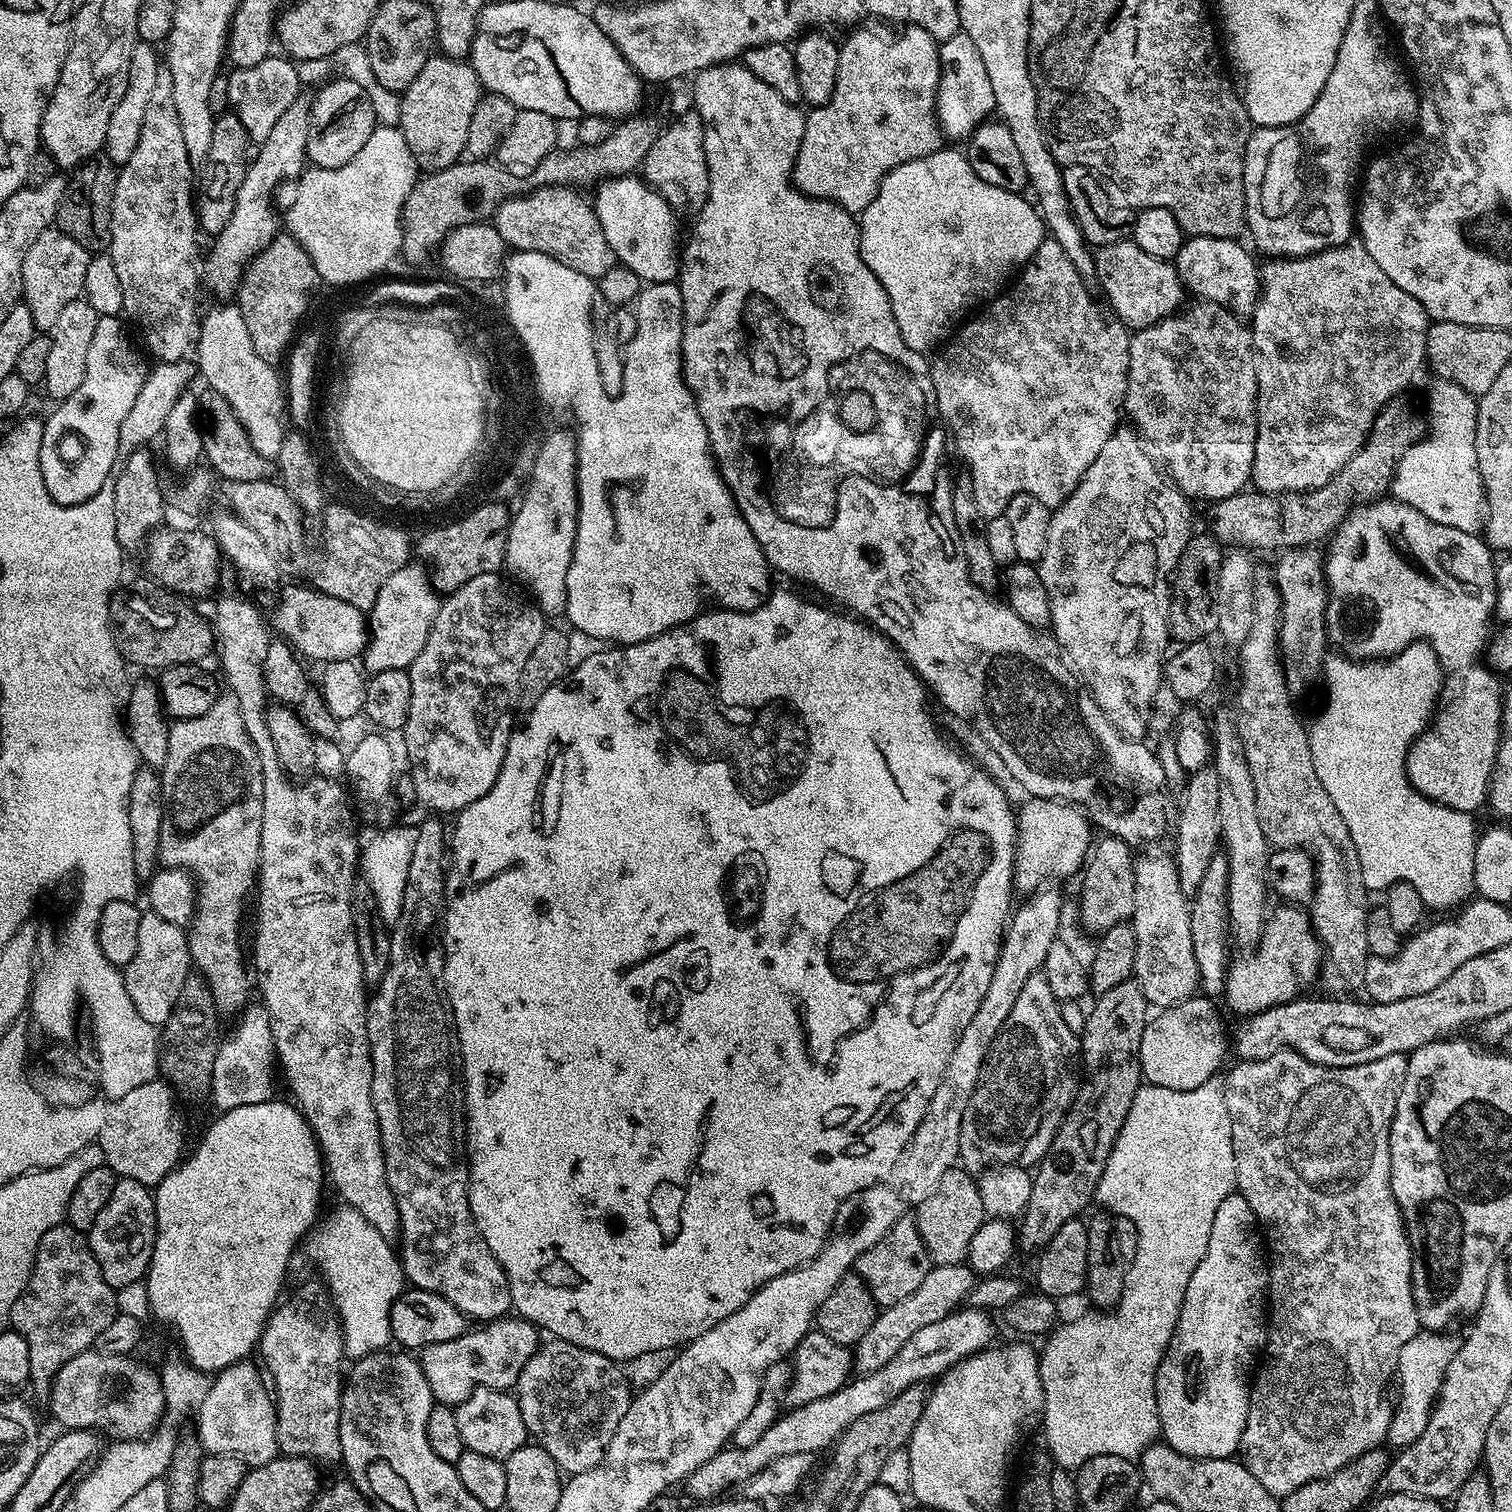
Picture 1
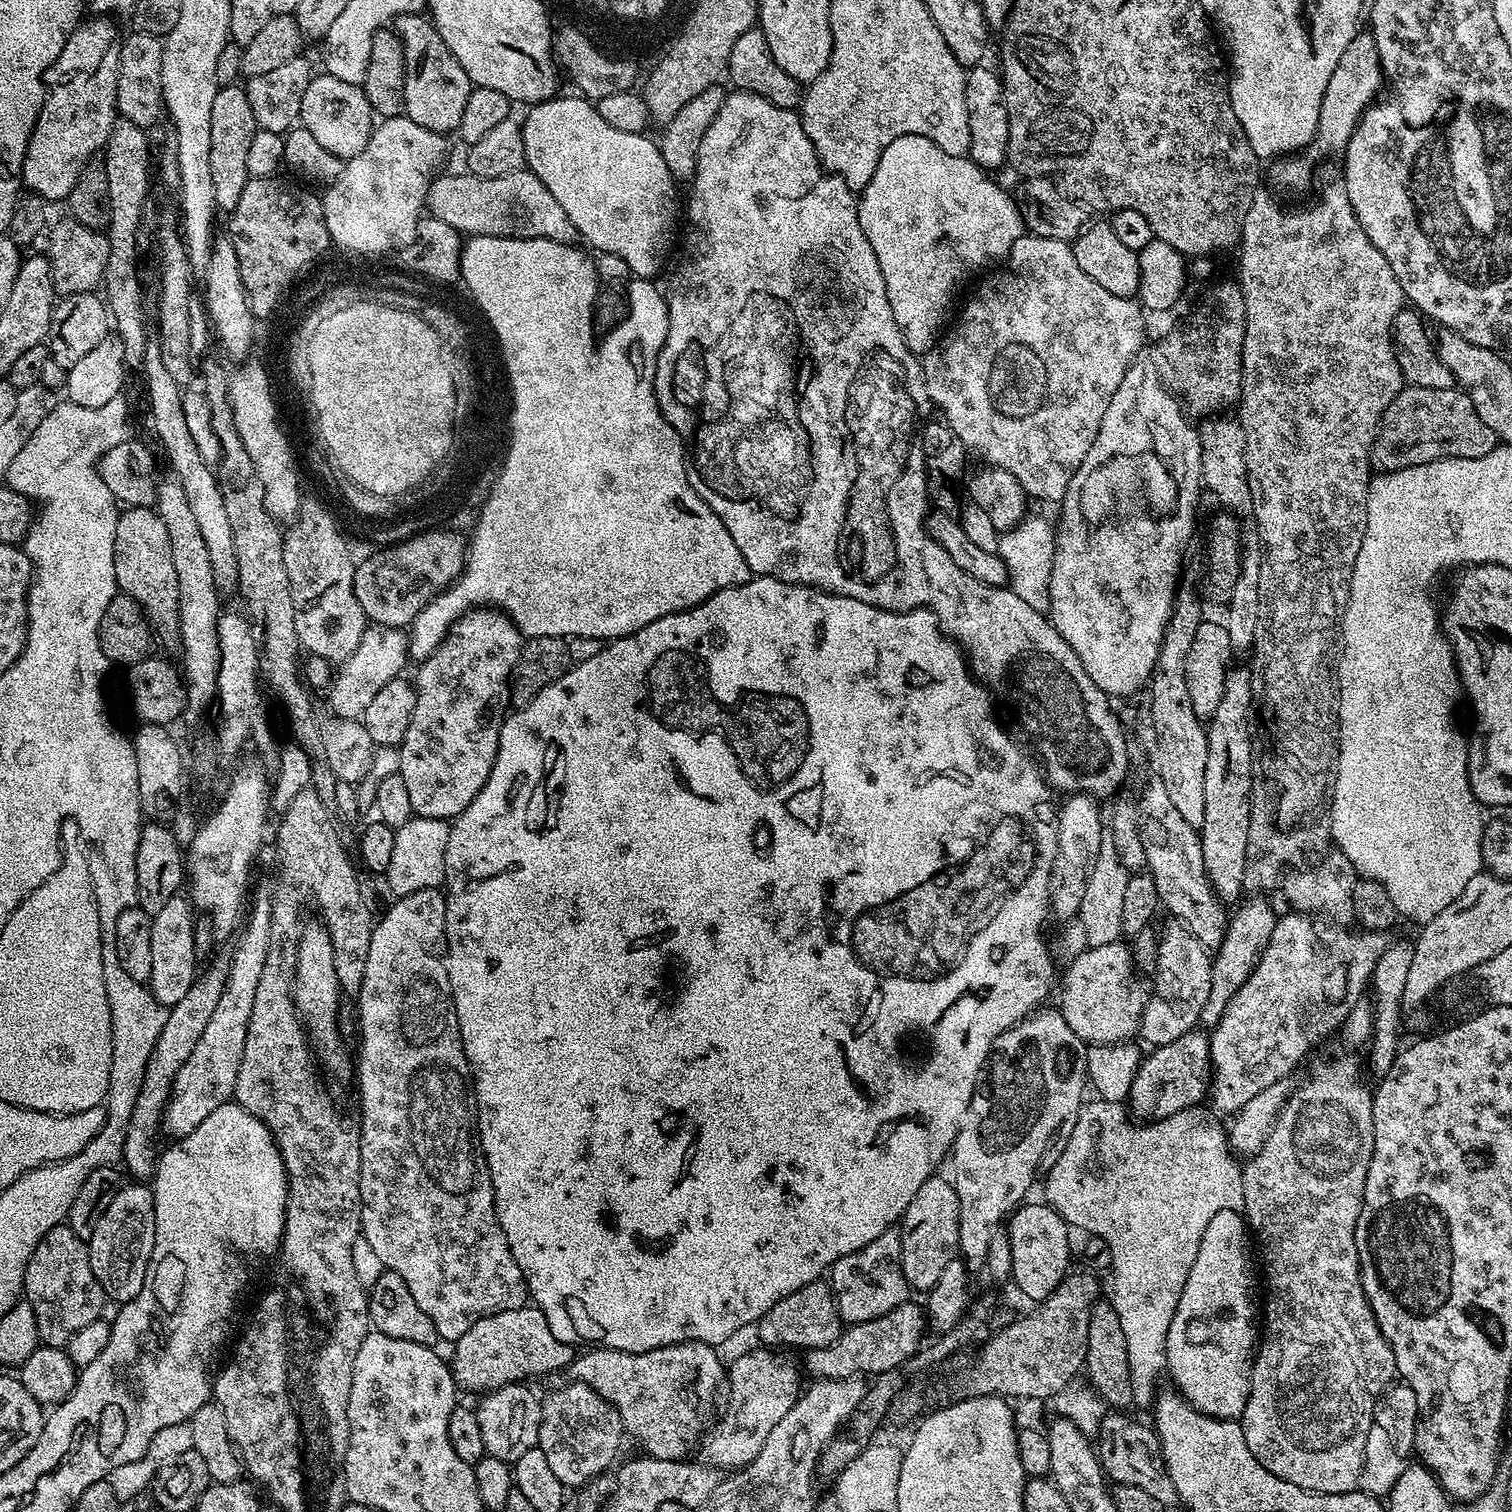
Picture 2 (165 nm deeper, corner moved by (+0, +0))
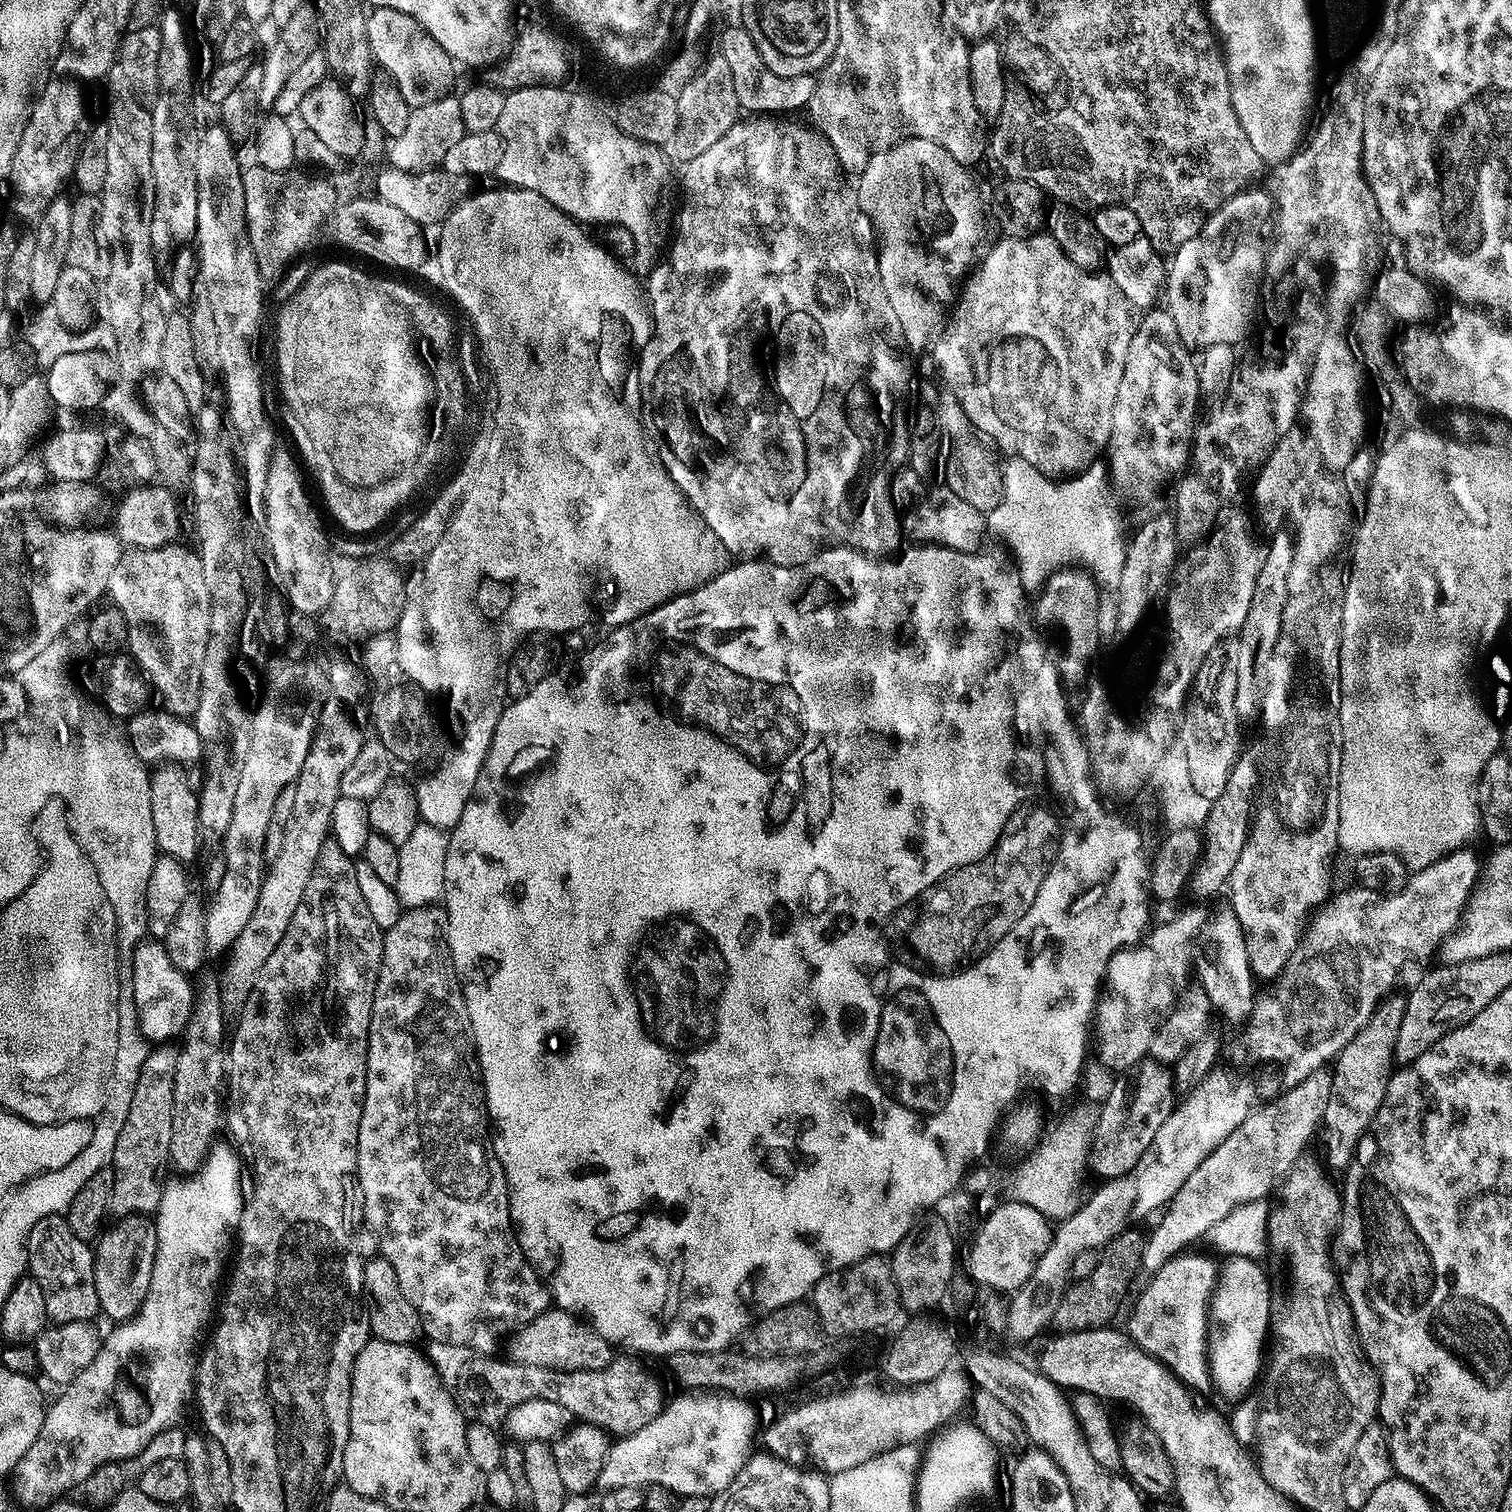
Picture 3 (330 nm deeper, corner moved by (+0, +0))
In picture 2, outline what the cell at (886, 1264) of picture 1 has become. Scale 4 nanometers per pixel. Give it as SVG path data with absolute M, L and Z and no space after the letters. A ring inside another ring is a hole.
M895 1227L886 1229L874 1242L866 1242L862 1250L838 1258L830 1269L832 1293L838 1314L845 1325L870 1322L882 1314L890 1314L898 1306L909 1303L910 1289L902 1274L900 1233Z

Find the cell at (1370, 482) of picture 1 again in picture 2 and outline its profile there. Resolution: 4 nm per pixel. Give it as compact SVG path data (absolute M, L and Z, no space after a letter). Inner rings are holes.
M1405 386L1382 414L1380 429L1377 430L1376 441L1372 444L1370 464L1373 469L1381 468L1381 473L1387 474L1450 458L1491 457L1496 446L1498 447L1498 439L1494 430L1482 422L1473 402L1459 387L1427 389L1424 386Z

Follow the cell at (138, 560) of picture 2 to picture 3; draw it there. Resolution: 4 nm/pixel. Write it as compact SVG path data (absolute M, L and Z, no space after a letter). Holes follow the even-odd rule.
M169 546L166 548L137 548L128 550L123 553L118 562L118 566L114 570L114 574L110 574L110 582L108 583L107 595L112 596L111 603L125 616L125 624L128 627L128 638L126 643L127 651L130 653L135 665L140 669L141 673L146 677L151 691L160 695L163 711L170 716L179 716L181 718L195 717L200 702L200 683L202 682L202 662L206 658L206 646L210 642L210 616L212 614L212 599L206 587L206 578L202 571L202 562L200 561L199 552L191 547L180 548L181 546Z

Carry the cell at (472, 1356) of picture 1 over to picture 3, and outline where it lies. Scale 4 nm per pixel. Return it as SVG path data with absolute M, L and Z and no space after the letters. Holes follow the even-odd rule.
M549 1306L545 1312L538 1314L538 1318L534 1318L515 1333L512 1342L510 1356L513 1361L552 1367L558 1371L602 1370L614 1359L614 1346L609 1340L602 1338L602 1334L594 1331L591 1324L581 1317L555 1306Z

